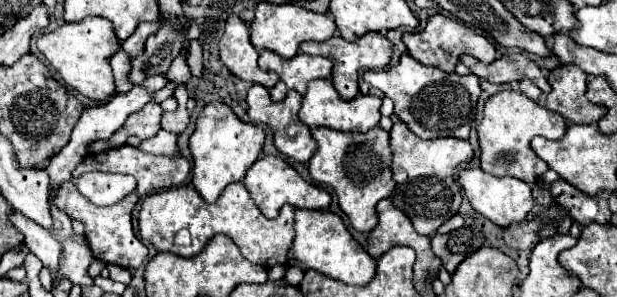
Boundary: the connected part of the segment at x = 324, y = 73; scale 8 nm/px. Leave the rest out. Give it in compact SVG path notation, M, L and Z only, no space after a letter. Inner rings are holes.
M263 51L259 55L259 67L263 71L275 71L279 75L277 85L271 87L269 93L273 101L281 101L291 89L305 95L307 83L313 79L329 77L333 63L327 57L313 57L299 53L291 59L283 59L273 51Z

